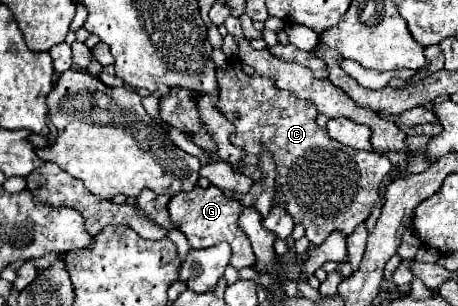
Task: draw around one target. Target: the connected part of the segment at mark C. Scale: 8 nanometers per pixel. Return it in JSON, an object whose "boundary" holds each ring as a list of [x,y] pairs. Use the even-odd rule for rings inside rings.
{"boundary":[[[228,58],[226,68],[218,68],[218,88],[220,94],[216,108],[236,126],[236,132],[232,134],[232,144],[244,150],[244,166],[238,170],[254,180],[256,172],[260,172],[260,154],[268,150],[276,164],[274,204],[282,206],[296,224],[304,226],[306,236],[312,244],[322,244],[334,230],[340,230],[344,236],[350,236],[354,228],[370,216],[372,206],[378,198],[378,184],[392,170],[392,164],[386,154],[360,152],[340,144],[338,140],[332,140],[326,128],[316,124],[318,110],[310,100],[300,100],[292,92],[280,90],[272,78],[258,74],[248,76],[246,72],[242,72],[242,64],[238,62],[238,58]]]}

